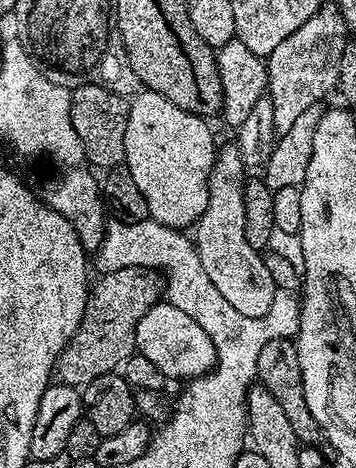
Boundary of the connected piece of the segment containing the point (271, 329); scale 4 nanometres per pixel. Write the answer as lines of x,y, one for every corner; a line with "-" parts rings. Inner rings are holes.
150,218
143,220
141,222
137,222
135,225
125,225
119,224
116,222
111,222
104,227
103,230
103,240
99,244
97,251
93,256
93,264
99,267
98,271
100,273
105,272
116,272
117,270
125,270
126,268
145,268
148,270
154,270
156,273
164,272
167,275
167,288
165,284
165,300
166,303
169,303
174,306
177,310
183,310
185,314
189,316
207,334
211,341
213,342
213,346
215,347
215,362
214,368
216,370
221,370
221,372
225,372
225,376
233,382
233,384
237,384
239,386
239,396
247,396
247,392
251,389
252,384
256,383
257,377
255,371
257,370
257,354
261,354
261,346
265,346
265,342
267,340
290,340
299,335
299,310
301,307
300,301
296,299
294,295
290,292
286,292
285,290
281,290
280,288
275,289
275,297
273,298
273,302
269,306
269,310
264,314
264,316
258,316
257,318
249,318
245,314
240,314
239,311
233,310
233,306
229,306
229,302
225,302
225,298
221,298
220,292
217,291
217,286
213,286
213,282
209,282
209,278
205,274
205,270
201,266
201,262
199,261
199,255
195,253
194,243
190,239
187,240
182,231
178,228
169,228
164,224
158,224
155,220

